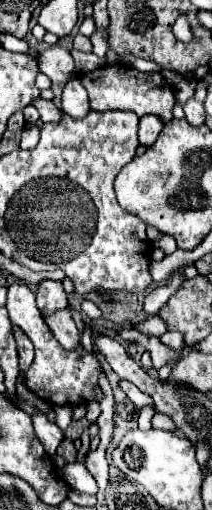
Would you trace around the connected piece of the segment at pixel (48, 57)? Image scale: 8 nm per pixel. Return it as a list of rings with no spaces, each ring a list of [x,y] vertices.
[[[45,47],[39,49],[39,71],[45,73],[53,83],[67,83],[75,77],[73,57],[63,47]]]

